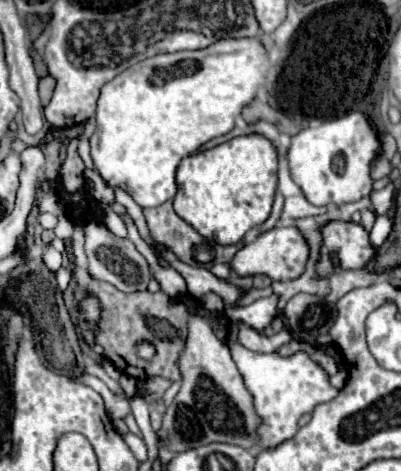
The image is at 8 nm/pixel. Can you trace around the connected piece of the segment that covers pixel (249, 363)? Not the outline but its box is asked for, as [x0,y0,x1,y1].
[230,342,340,448]

